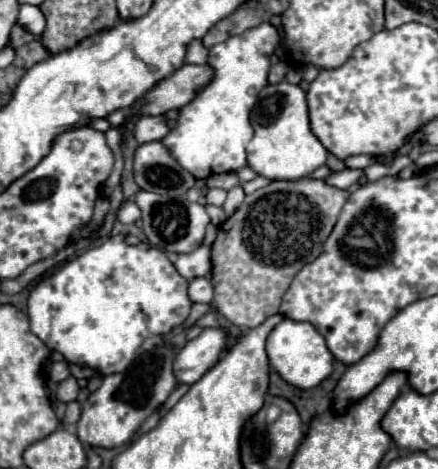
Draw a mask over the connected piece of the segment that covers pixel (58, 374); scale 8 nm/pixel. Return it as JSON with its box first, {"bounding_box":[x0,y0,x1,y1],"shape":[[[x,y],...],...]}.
{"bounding_box":[49,362,71,382],"shape":[[[53,362],[53,364],[51,364],[51,368],[49,368],[49,380],[61,382],[61,380],[65,380],[67,376],[71,376],[71,370],[69,370],[67,362]]]}

